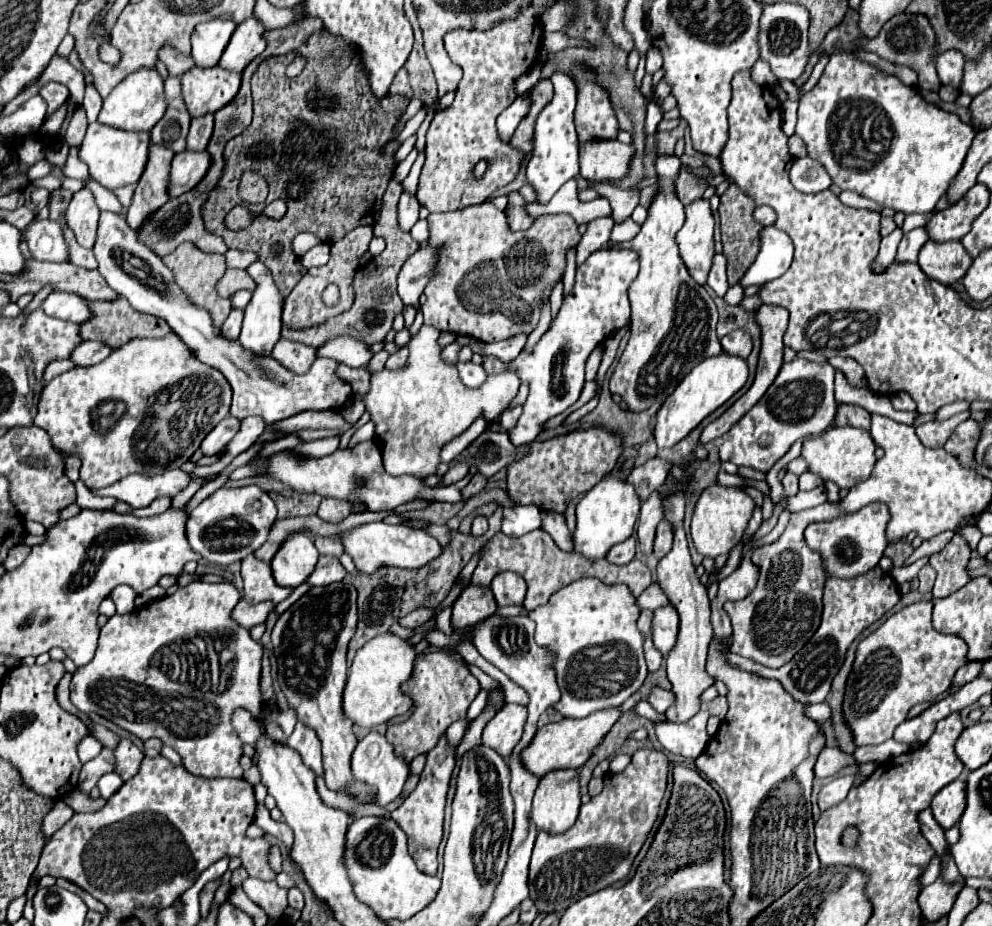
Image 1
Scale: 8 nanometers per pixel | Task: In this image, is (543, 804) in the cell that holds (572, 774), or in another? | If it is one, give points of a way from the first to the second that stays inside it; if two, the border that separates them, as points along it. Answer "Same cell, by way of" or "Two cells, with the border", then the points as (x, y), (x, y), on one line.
Same cell, by way of (550, 794)

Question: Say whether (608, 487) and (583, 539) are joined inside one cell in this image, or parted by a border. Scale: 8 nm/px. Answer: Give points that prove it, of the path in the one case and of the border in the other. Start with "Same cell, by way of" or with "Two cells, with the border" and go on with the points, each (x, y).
Same cell, by way of (595, 530)

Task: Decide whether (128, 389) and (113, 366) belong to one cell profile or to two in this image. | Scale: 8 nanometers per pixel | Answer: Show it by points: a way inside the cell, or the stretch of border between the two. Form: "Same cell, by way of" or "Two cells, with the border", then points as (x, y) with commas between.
Same cell, by way of (118, 380)

